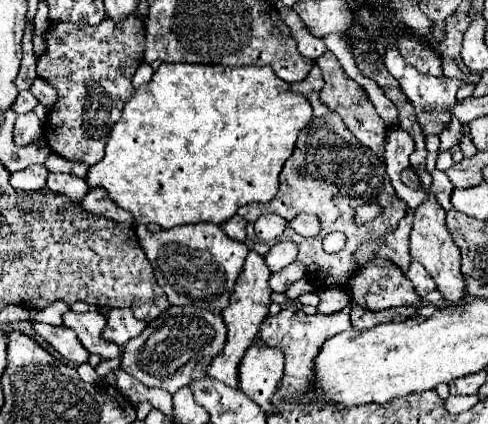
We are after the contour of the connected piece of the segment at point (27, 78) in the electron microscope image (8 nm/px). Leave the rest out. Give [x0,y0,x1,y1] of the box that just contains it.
[16,21,36,91]

